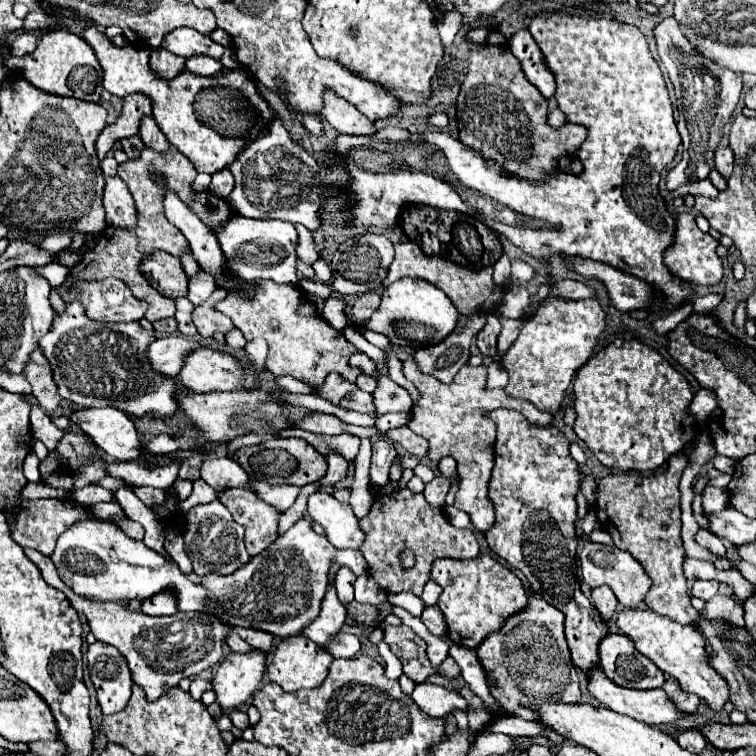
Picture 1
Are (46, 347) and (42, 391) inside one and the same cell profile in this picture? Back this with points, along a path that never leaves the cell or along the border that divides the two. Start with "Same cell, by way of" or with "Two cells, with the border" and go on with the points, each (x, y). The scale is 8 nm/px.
Two cells, with the border (38, 348), (44, 353), (46, 360), (51, 366), (53, 381), (57, 385), (57, 393), (59, 393), (62, 400)

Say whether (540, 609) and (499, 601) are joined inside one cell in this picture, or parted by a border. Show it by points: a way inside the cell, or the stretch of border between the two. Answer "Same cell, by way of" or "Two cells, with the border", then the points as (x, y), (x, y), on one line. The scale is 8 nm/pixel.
Two cells, with the border (476, 650), (487, 637), (500, 631), (509, 617), (528, 609), (529, 591)

